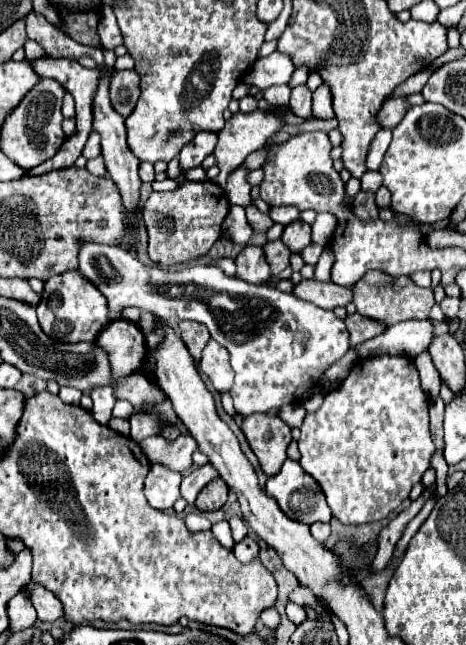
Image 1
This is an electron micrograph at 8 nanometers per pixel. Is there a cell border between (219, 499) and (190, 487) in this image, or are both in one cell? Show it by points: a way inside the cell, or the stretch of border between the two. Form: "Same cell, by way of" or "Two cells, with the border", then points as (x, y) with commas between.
Two cells, with the border (193, 506), (199, 492), (207, 484), (220, 477)

